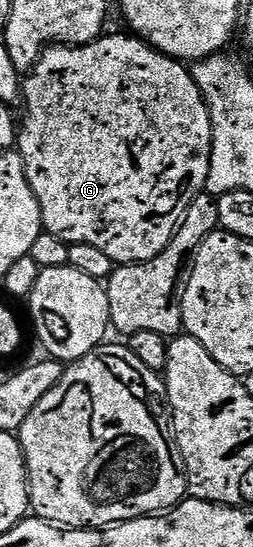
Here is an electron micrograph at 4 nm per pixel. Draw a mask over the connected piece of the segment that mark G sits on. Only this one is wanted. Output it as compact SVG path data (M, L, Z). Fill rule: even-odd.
M130 33L125 34L110 36L107 34L105 37L99 37L94 42L81 47L65 45L47 47L38 61L37 70L54 72L51 73L50 80L40 84L38 88L30 86L25 88L24 95L27 100L29 98L38 99L31 101L30 108L26 111L26 120L23 123L21 120L20 134L16 139L24 161L28 185L40 205L44 230L71 245L76 243L96 245L96 249L108 253L108 257L112 257L112 261L116 265L143 263L159 255L168 246L174 232L178 230L186 215L188 205L192 205L194 198L206 190L210 154L213 151L213 126L210 123L209 109L191 75L191 68L185 62L162 54L161 51L157 51L155 47L150 46L141 38Z

